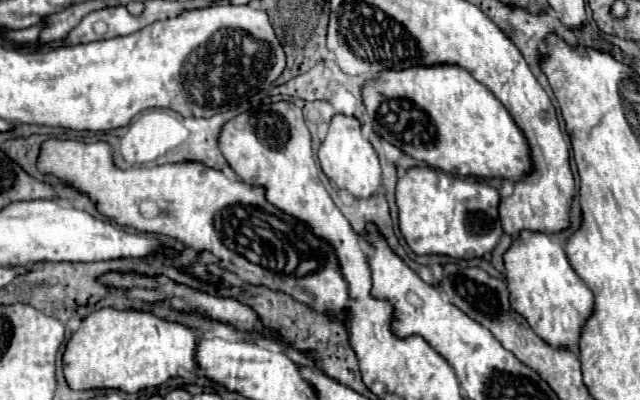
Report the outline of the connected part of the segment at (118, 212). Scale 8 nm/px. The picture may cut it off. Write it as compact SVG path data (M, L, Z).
M47 140L41 146L37 168L45 174L55 174L67 184L87 192L97 210L121 226L131 226L139 232L171 236L183 242L187 248L193 248L195 252L213 252L221 260L221 268L237 274L247 284L289 292L295 300L309 304L317 312L329 312L333 316L345 312L345 308L349 306L347 282L339 272L337 258L329 244L313 236L305 224L269 204L263 196L263 188L243 184L241 180L229 182L223 172L197 162L165 164L153 168L135 166L119 170L113 166L111 148L105 142L83 144L77 140Z

